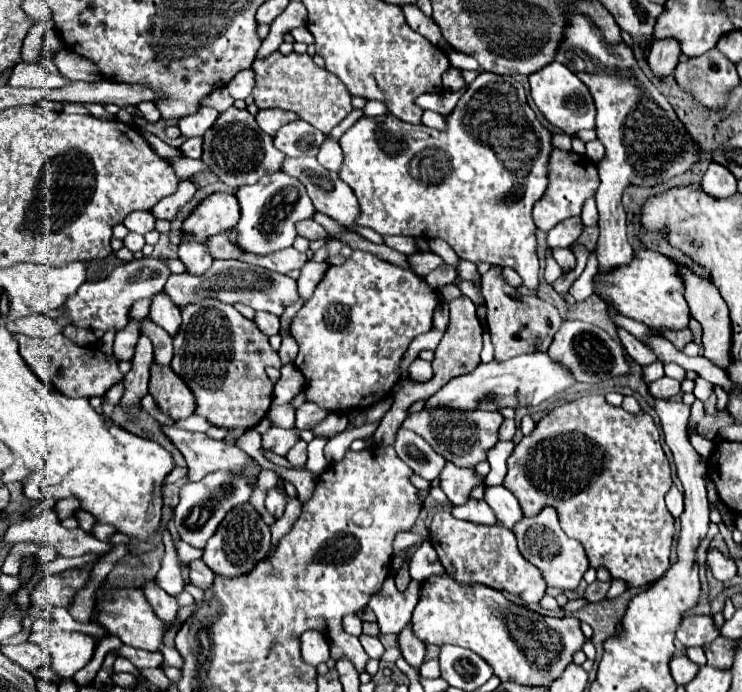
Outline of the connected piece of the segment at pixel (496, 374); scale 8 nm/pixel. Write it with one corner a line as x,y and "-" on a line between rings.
533,352
505,362
493,360
489,364
479,364
473,372
449,380
437,394
425,400
425,410
499,410
507,406
539,406
573,384
575,380
571,378
571,372
563,370
547,352

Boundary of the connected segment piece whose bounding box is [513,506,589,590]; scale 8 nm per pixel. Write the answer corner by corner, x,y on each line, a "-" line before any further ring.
547,506
541,514
537,514
533,518
523,518
515,526
513,532
519,542
519,552
523,554
523,558
527,558
527,562
531,562
533,566
537,566
541,570
547,586
561,588
561,590
575,590
577,588
585,570
589,568
587,554
583,552
583,546
577,540
569,538
561,530
559,520
557,520
557,512
553,508

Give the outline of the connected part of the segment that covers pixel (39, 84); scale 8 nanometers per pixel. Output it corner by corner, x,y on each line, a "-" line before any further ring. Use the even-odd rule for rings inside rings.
17,64
11,70
11,78
7,82
9,86
29,86
29,88
61,88
67,84
67,80
61,74
51,74
41,64

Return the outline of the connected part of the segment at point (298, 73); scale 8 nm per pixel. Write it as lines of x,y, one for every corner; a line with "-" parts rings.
273,52
263,60
255,60
251,68
257,74
253,98
259,108
291,110
323,134
329,134
353,110
353,96
349,94
347,86
343,86
343,82
335,74
327,72
325,68
319,68
309,54
283,56
281,52

